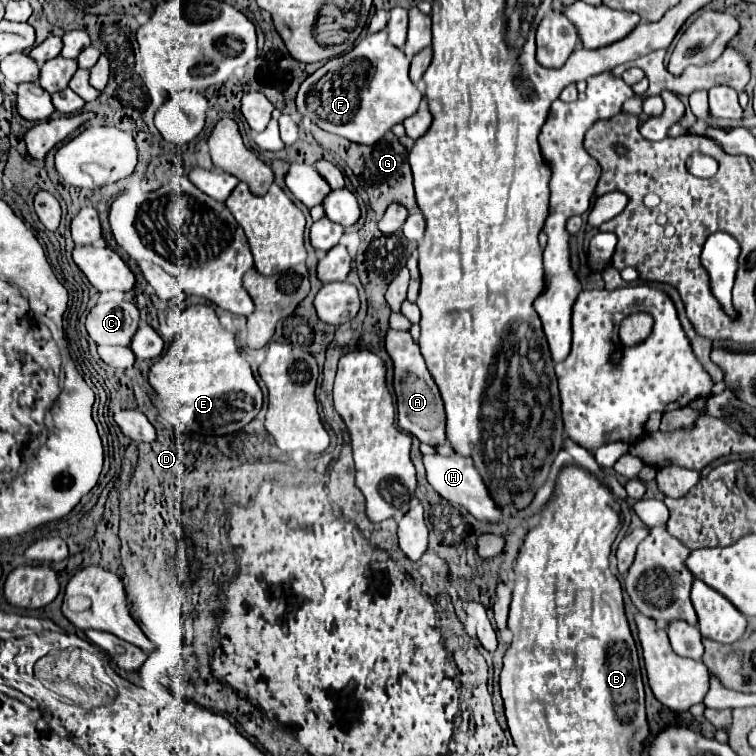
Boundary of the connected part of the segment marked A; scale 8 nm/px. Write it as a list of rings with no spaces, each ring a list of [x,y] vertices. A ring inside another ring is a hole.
[[[387,329],[385,349],[393,359],[393,389],[397,397],[397,423],[405,433],[415,435],[421,443],[443,445],[445,437],[445,411],[439,389],[425,365],[425,359],[419,353],[419,345],[413,341],[409,331]]]

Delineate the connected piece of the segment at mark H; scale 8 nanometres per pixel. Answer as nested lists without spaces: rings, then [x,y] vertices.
[[[439,453],[423,455],[423,465],[427,469],[427,481],[429,485],[447,501],[463,505],[473,517],[481,521],[493,521],[501,515],[499,509],[495,509],[495,503],[491,503],[491,497],[487,495],[487,487],[483,487],[481,475],[475,471],[475,465],[471,463],[471,457],[463,455],[449,455],[443,457]]]

